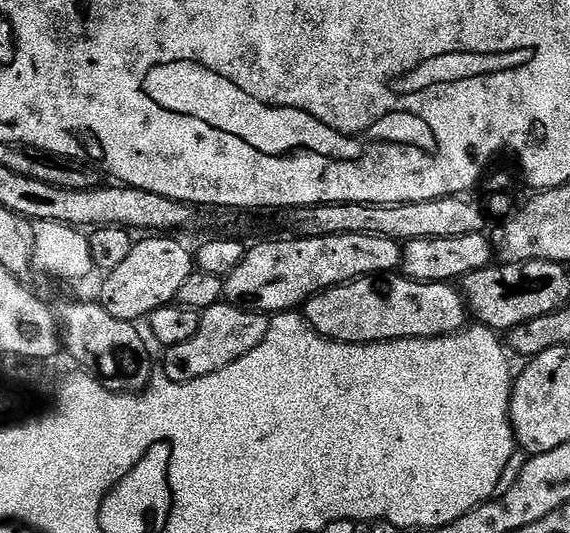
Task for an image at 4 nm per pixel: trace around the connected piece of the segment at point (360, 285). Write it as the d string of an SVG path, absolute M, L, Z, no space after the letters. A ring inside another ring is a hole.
M388 272L319 291L305 303L305 317L307 324L321 336L363 346L367 342L398 338L440 338L457 334L468 325L469 311L462 293L454 285L414 282L402 273Z

